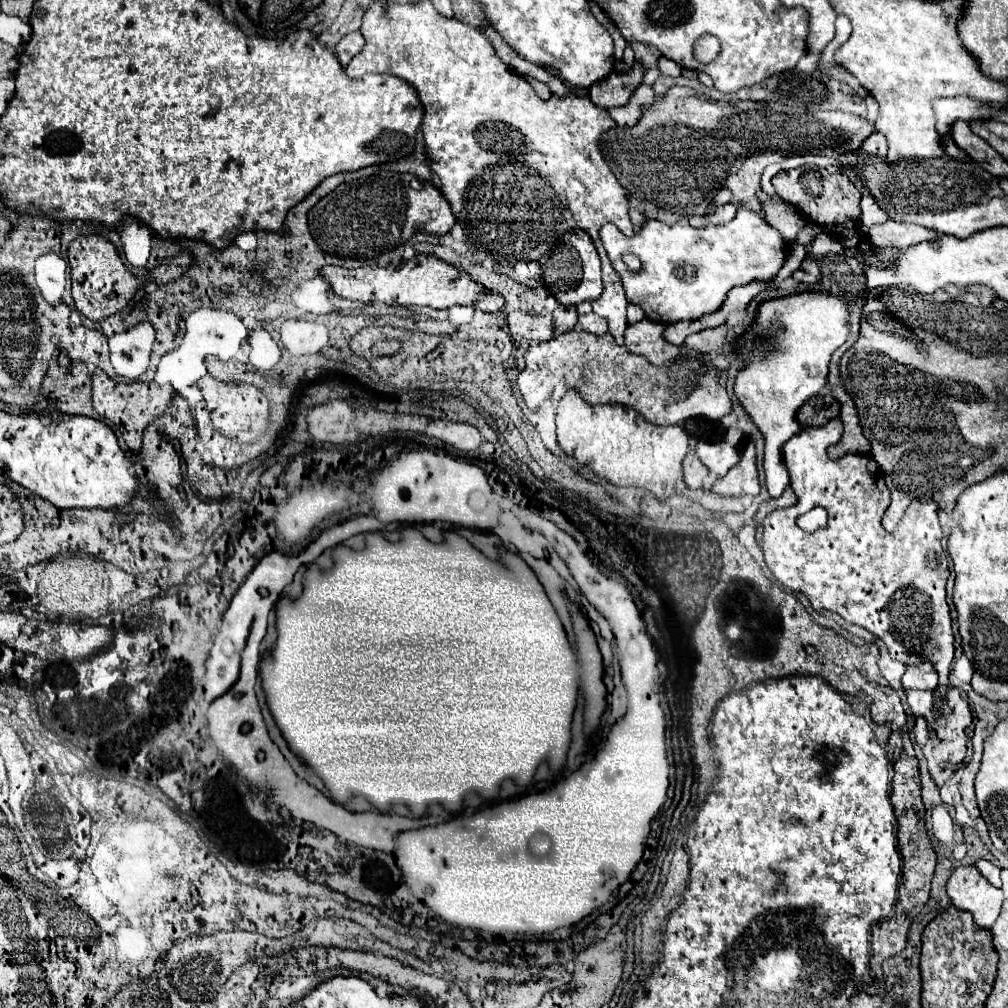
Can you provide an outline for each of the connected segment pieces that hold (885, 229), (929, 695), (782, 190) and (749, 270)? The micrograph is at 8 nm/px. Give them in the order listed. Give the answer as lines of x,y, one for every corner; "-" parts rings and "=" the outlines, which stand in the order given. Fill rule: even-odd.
887,220
883,224
871,226
867,230
867,240
879,248
899,248
905,250
911,244
923,242
923,240
935,240
937,236
925,228
925,226
917,226
917,224
901,224
901,222
893,222
=
911,690
911,692
907,692
907,704
915,716
927,718
931,714
931,706
933,706
933,692
=
793,168
781,170
773,176
775,192
793,204
799,212
803,212
809,220
827,228
827,232
839,236
843,228
855,228
861,216
861,190
843,174
843,172
829,172
829,170
813,170
813,168
=
739,208
737,216
731,222
717,224
717,226
711,224
705,228
693,228
689,224
663,224
659,220
649,220
643,226
643,230
631,238
623,236
615,226
609,226
609,224
603,226
599,234
601,234
603,246
613,262
613,266
621,274
627,300
631,304
641,306
649,320
655,320
661,324
673,324
673,322
681,322
681,320
699,320
705,314
717,312
723,306
729,290
735,286
749,284
749,282
769,284
777,276
781,266
785,264
787,254
789,254
789,248
787,248
787,242
783,240
783,236
773,226
769,226
765,222
765,218
761,218
759,214
749,212
745,208
-
623,252
635,254
641,260
641,264
645,266
645,272
631,274
627,270
627,266
621,262

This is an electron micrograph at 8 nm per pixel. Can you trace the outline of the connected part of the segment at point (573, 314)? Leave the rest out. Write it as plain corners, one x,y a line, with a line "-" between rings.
559,304
553,312
553,320
555,320
555,334
573,330
573,326
577,324
577,308
563,308

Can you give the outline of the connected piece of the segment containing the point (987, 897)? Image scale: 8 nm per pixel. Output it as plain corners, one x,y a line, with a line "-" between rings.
959,866
947,882
947,894
955,908
973,914
977,926
991,928
1003,904
1003,892
995,888
975,866

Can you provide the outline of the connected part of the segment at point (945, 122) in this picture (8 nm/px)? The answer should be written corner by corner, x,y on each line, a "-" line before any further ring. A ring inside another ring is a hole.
937,98
933,100
933,110
937,116
937,130
939,134
947,134
951,124
957,120
971,120
975,116
989,116
987,108
971,98

